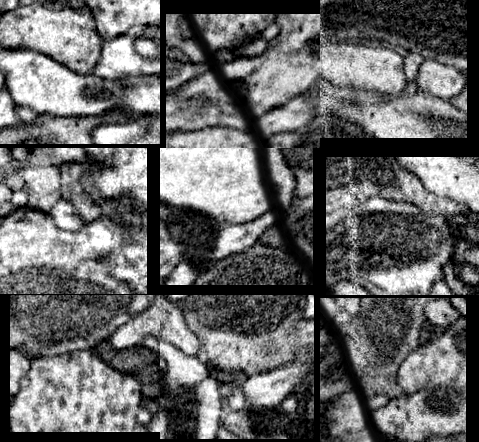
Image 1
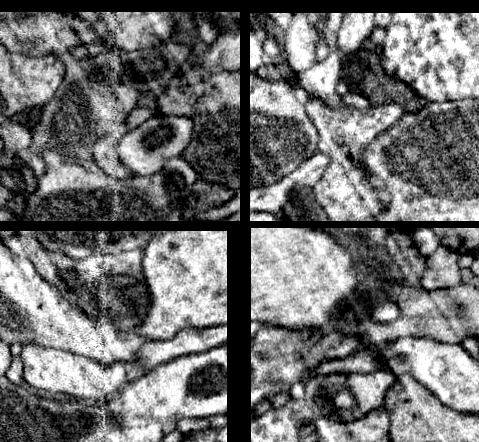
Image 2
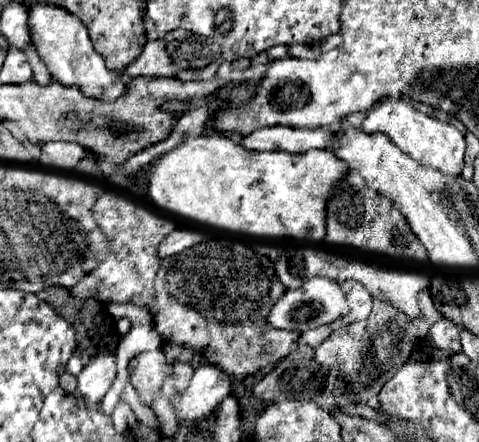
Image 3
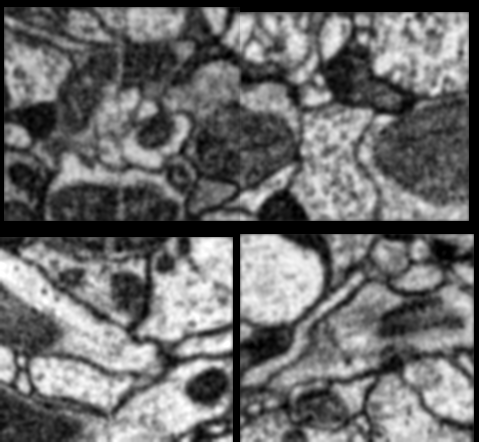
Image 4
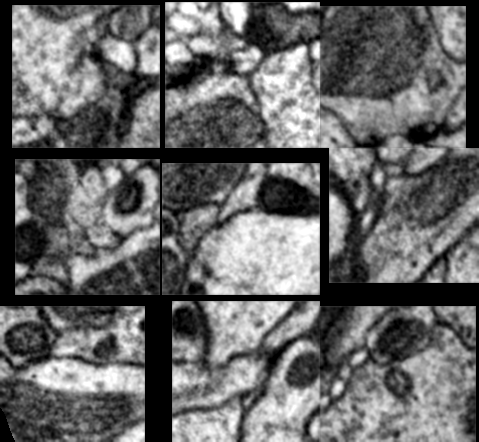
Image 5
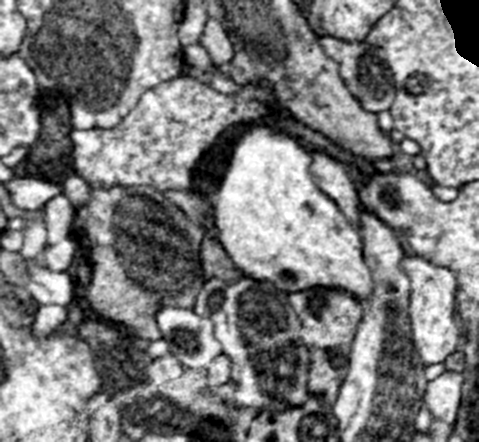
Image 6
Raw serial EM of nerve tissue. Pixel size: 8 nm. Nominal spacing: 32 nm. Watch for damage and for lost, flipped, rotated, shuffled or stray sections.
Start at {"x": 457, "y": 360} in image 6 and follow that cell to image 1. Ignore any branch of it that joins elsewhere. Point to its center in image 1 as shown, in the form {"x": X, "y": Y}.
{"x": 411, "y": 62}

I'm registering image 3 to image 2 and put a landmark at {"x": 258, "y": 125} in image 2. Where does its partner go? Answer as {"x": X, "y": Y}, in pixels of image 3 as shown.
{"x": 213, "y": 303}

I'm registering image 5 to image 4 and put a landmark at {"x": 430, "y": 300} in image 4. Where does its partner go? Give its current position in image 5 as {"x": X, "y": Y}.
{"x": 452, "y": 166}

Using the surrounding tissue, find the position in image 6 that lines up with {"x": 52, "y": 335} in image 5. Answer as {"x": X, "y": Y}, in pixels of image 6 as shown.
{"x": 312, "y": 408}

